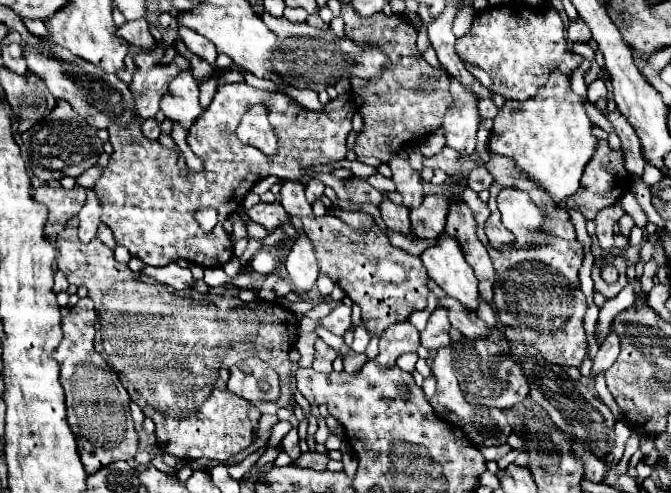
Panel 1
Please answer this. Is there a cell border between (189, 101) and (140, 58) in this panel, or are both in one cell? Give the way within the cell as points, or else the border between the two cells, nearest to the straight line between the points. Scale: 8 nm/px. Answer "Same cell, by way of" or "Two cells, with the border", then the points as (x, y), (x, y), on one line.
Two cells, with the border (161, 112), (160, 101), (165, 95), (166, 87), (168, 87), (171, 78), (177, 76), (181, 70), (191, 70)

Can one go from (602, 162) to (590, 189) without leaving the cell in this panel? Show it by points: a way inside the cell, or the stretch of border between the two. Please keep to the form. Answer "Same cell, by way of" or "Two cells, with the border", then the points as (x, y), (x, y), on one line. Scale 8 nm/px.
Same cell, by way of (601, 177)

